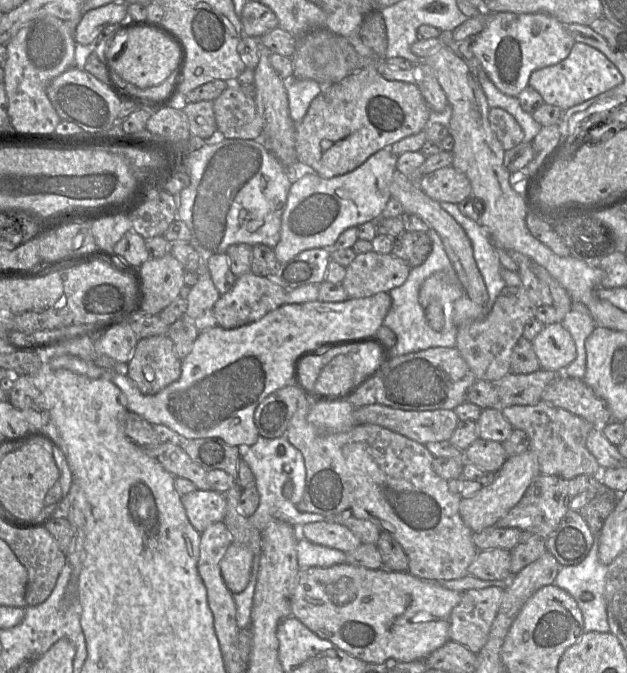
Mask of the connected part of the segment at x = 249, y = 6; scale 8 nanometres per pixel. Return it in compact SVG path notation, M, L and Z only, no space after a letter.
M254 1L245 3L240 21L243 35L256 39L279 26L275 13L269 7Z

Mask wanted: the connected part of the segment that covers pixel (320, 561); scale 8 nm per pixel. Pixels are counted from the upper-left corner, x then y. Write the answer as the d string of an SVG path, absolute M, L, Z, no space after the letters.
M302 537L298 539L296 551L300 569L332 567L333 565L344 564L346 561L345 552L314 544Z

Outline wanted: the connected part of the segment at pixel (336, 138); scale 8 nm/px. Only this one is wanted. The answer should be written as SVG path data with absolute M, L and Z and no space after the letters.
M369 64L339 82L324 86L295 128L300 173L309 169L321 178L347 174L377 151L417 134L429 125L431 109L416 84L389 81Z

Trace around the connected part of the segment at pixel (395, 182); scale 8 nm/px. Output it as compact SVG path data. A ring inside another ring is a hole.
M397 169L392 177L390 192L391 197L401 203L405 213L418 216L429 226L429 228L432 228L439 234L445 252L455 269L465 294L477 305L485 306L488 301L488 292L474 259L471 241L463 227L441 208L440 203L429 198L416 182L409 180Z

